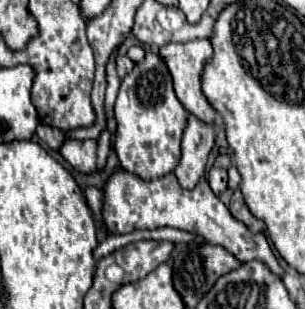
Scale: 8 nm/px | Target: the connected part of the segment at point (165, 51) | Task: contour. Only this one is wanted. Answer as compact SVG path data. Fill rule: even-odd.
M191 40L185 44L165 44L159 50L161 58L165 60L171 78L173 78L173 86L175 86L175 94L179 98L179 102L185 106L185 110L193 116L197 116L201 122L205 124L217 124L217 116L213 106L205 100L203 92L201 92L201 68L205 64L205 60L209 60L209 56L213 54L213 48L209 44L209 40Z

